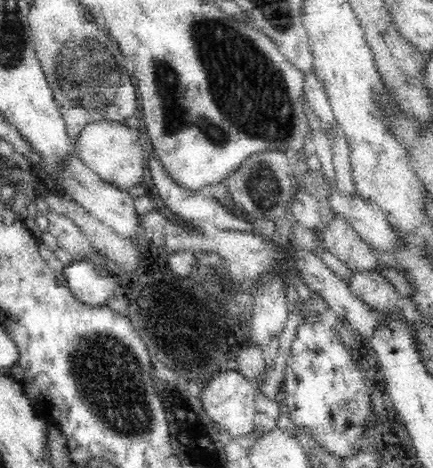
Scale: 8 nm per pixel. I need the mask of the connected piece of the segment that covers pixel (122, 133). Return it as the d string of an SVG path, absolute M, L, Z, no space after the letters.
M93 120L78 133L74 152L77 158L101 180L121 190L129 190L137 186L145 176L145 156L143 147L139 144L139 136L143 136L143 133L139 134L139 131L142 130L127 128L124 122L115 124L115 122Z

